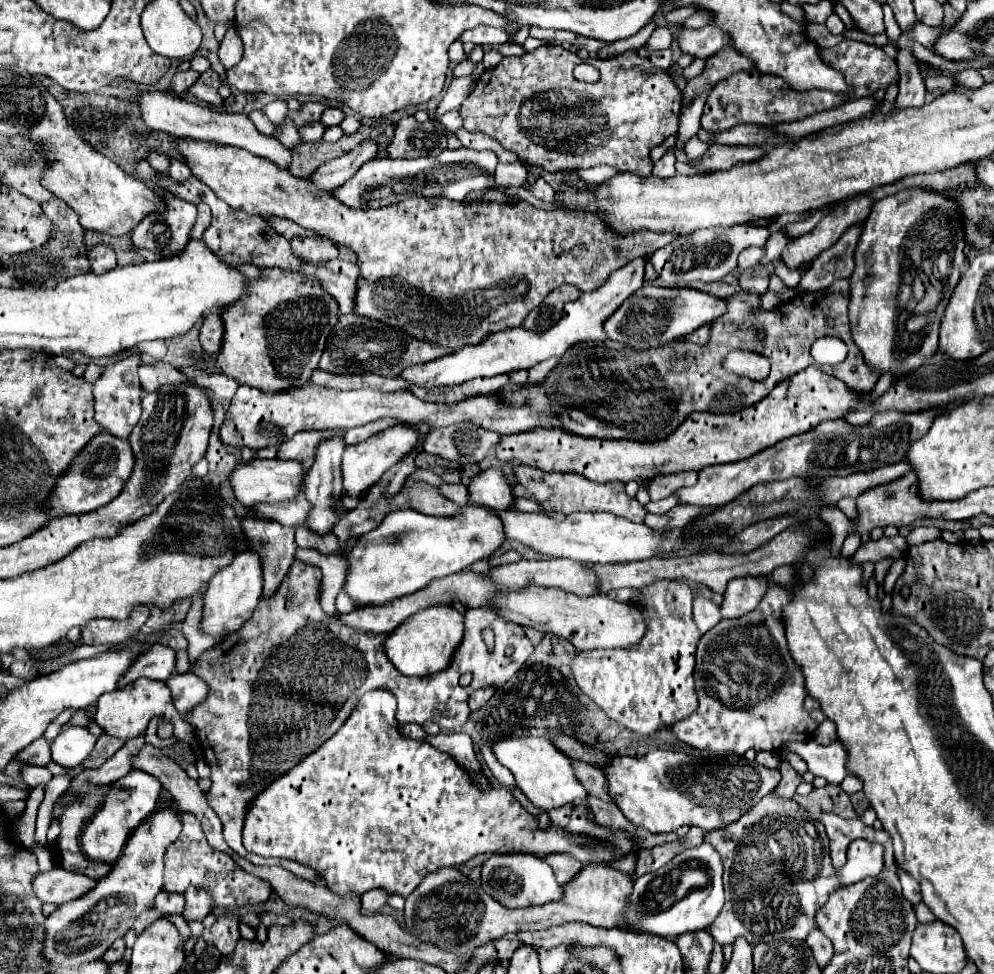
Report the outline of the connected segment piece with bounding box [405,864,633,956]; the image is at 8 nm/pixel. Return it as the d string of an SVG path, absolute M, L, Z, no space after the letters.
M589 864L579 872L577 878L565 884L563 890L565 898L561 902L525 910L509 910L497 904L497 900L491 896L483 894L483 888L463 876L457 868L441 868L425 876L425 880L407 896L405 924L407 932L417 934L419 940L431 942L459 956L467 956L467 952L473 952L491 940L513 936L521 930L547 930L565 922L587 922L601 928L633 930L629 924L625 924L625 900L629 898L629 892L633 892L633 880L627 874L605 864Z

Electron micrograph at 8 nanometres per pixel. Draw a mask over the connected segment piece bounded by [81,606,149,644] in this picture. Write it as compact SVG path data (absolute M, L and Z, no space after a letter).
M137 606L125 620L91 620L81 628L83 644L125 644L135 636L149 618L147 606Z

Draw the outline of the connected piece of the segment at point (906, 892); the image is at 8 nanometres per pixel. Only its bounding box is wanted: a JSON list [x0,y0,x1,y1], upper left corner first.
[897,868,921,906]

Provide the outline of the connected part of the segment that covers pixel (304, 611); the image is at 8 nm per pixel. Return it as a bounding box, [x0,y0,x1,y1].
[183,562,533,882]

